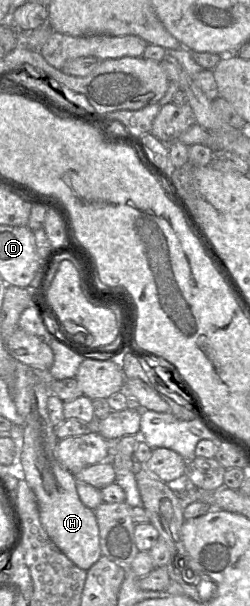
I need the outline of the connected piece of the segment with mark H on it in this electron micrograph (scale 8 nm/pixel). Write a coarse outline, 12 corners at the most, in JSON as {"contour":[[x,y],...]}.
{"contour":[[44,382],[24,420],[23,478],[55,545],[88,570],[102,553],[94,510],[55,457]]}

